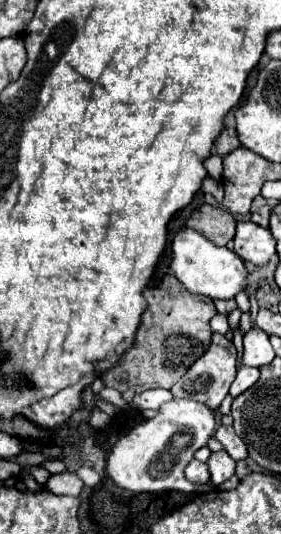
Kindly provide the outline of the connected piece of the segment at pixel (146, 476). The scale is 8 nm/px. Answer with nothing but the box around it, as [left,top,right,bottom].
[107,400,215,494]

